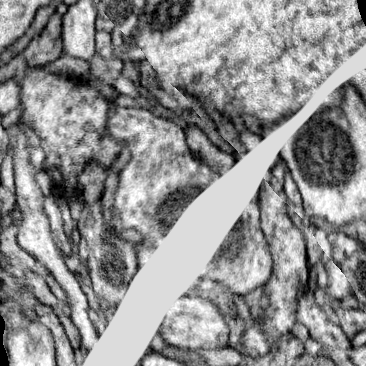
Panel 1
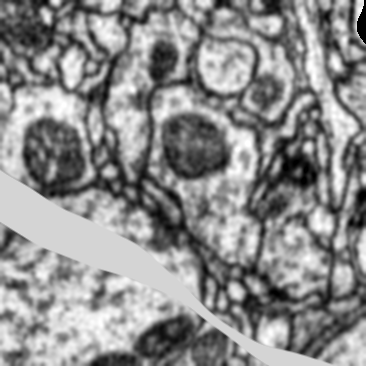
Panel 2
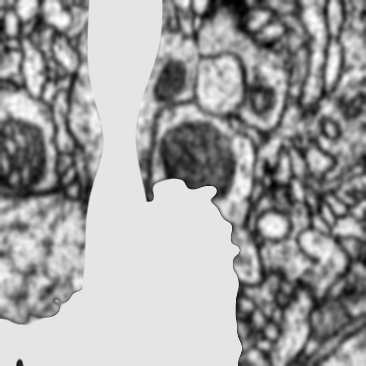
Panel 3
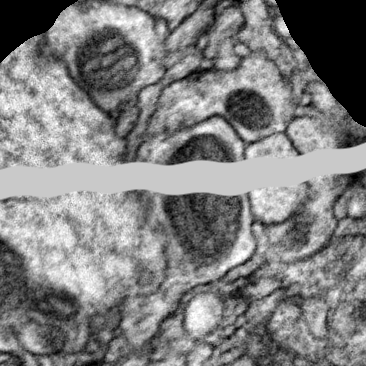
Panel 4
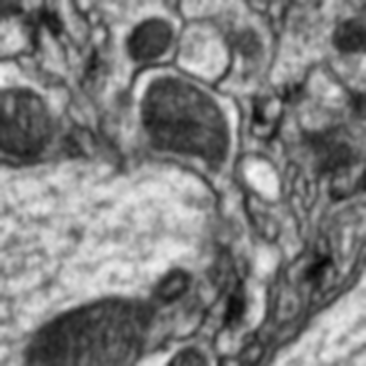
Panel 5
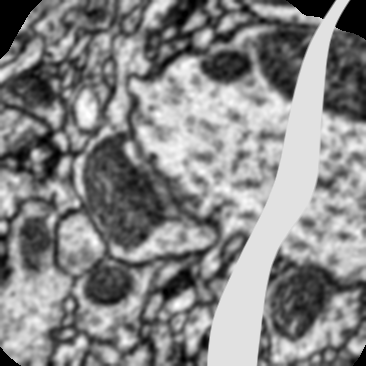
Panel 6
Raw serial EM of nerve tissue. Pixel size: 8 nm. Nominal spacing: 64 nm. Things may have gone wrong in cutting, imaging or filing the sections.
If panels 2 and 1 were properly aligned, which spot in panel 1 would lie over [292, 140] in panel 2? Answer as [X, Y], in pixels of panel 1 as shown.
[80, 223]

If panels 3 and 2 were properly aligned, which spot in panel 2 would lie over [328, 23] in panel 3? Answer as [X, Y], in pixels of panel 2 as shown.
[316, 11]

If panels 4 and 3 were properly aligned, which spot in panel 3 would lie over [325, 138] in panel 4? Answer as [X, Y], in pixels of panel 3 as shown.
[217, 24]

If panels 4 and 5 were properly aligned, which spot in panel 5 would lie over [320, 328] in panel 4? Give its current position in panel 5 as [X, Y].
[334, 89]

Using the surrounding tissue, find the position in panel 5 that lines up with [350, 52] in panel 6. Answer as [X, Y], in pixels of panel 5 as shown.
[107, 361]

